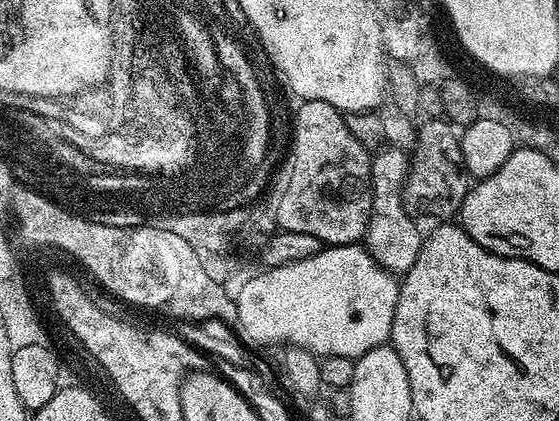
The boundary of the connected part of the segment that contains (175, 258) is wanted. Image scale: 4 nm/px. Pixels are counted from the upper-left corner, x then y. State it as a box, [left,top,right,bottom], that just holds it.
[21,196,237,322]

